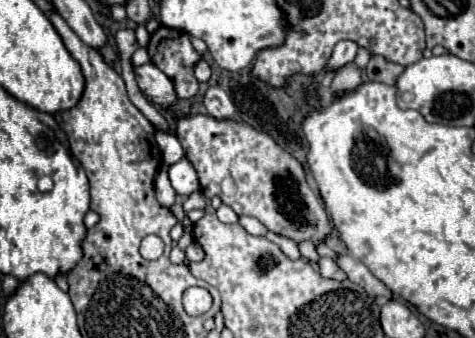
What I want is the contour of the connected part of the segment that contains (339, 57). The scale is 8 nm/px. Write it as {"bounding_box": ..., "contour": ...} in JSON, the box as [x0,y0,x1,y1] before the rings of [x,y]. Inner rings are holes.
{"bounding_box":[324,40,358,72],"contour":[[[350,40],[338,42],[334,46],[334,52],[332,52],[332,56],[330,56],[330,60],[328,60],[328,64],[326,64],[324,70],[326,72],[338,72],[342,66],[346,66],[348,62],[354,60],[356,52],[358,52],[358,46],[354,42],[350,42]]]}

